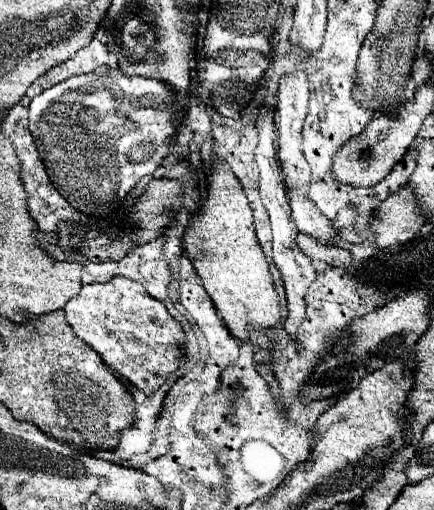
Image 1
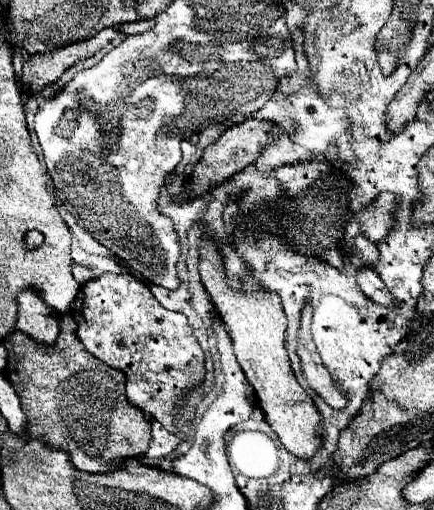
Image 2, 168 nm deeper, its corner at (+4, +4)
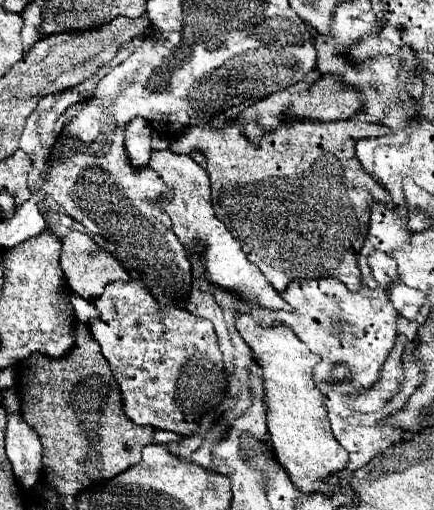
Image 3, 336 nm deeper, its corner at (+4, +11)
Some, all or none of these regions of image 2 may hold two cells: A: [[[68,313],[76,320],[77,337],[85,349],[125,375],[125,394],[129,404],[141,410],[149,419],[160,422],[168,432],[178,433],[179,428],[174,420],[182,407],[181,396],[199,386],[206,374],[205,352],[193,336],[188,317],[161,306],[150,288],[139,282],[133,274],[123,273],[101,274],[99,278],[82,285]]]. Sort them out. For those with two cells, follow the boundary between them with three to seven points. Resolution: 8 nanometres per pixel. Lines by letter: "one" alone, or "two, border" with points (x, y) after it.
A: one

